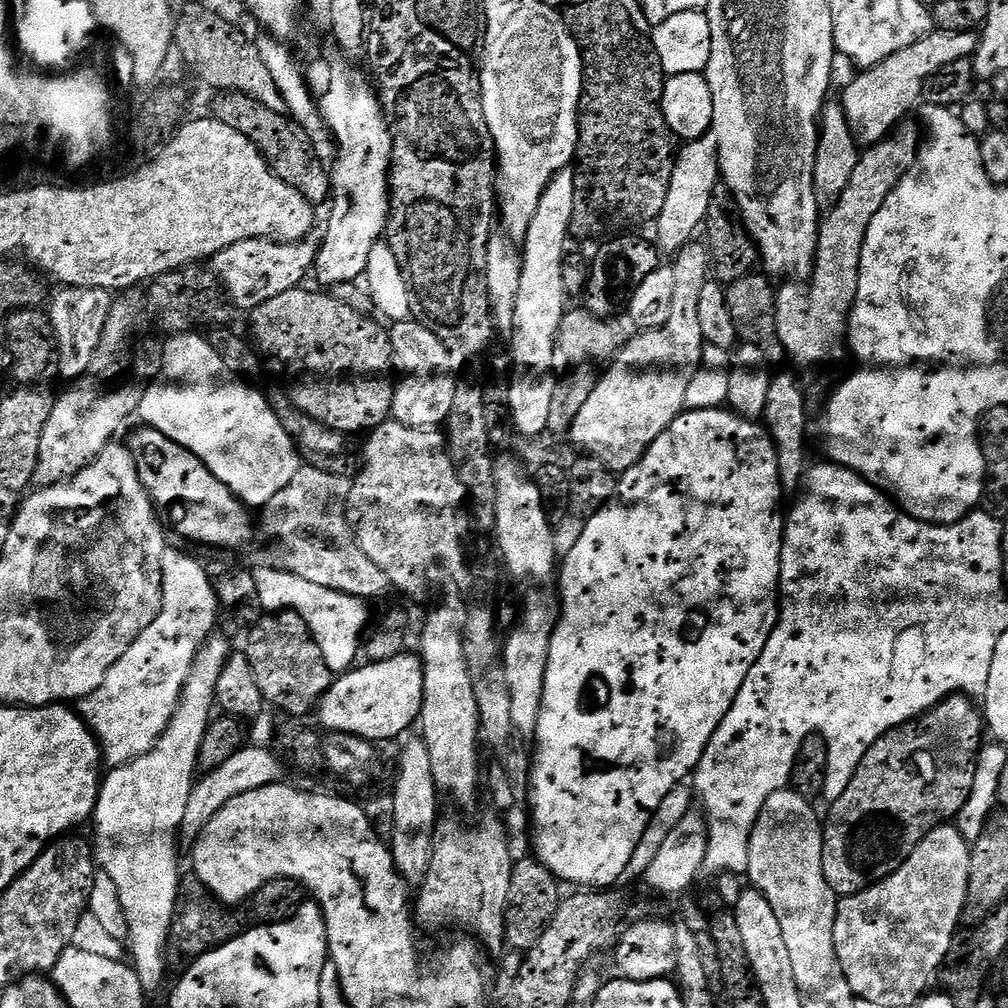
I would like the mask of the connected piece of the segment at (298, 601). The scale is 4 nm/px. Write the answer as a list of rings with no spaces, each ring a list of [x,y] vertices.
[[[257,567],[255,571],[254,595],[265,613],[289,611],[300,615],[312,631],[312,638],[321,647],[322,658],[332,673],[343,674],[357,663],[356,655],[361,655],[362,637],[365,635],[365,601],[359,600],[357,596],[347,596],[341,592],[326,590],[322,586],[314,586],[314,582],[306,582],[306,578],[279,572],[277,568]]]

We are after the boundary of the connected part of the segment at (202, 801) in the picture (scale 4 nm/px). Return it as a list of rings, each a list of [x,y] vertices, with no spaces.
[[[246,746],[238,750],[238,754],[226,758],[226,762],[218,766],[218,770],[203,773],[193,783],[190,802],[186,802],[186,818],[182,818],[178,829],[183,839],[185,836],[188,842],[196,841],[202,830],[206,830],[210,818],[214,818],[214,814],[218,814],[218,810],[222,810],[222,806],[230,802],[230,798],[238,798],[238,794],[246,794],[250,790],[262,790],[262,786],[279,784],[285,779],[285,761],[271,747],[268,747],[269,749],[252,747]]]

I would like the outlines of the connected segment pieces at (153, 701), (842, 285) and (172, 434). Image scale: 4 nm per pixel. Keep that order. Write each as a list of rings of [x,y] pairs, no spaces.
[[[168,546],[162,554],[162,574],[162,606],[158,618],[154,618],[154,622],[150,622],[150,626],[138,634],[130,650],[126,650],[126,654],[122,654],[122,658],[110,666],[102,686],[98,686],[98,690],[94,690],[78,704],[80,717],[88,723],[88,729],[100,741],[102,760],[109,769],[121,768],[123,764],[138,759],[155,746],[180,704],[180,695],[192,673],[196,655],[217,629],[216,589],[213,577],[208,577],[207,570],[194,557]]]
[[[905,123],[897,127],[887,138],[877,144],[865,147],[860,154],[858,166],[854,166],[854,174],[850,174],[850,182],[846,182],[846,190],[823,213],[816,247],[816,261],[812,264],[812,274],[807,283],[784,282],[779,285],[776,294],[776,325],[778,338],[784,348],[787,359],[797,364],[795,367],[816,368],[819,364],[832,364],[846,356],[846,333],[848,331],[848,316],[858,294],[858,278],[860,277],[860,262],[862,246],[866,242],[866,230],[870,230],[870,222],[874,222],[874,214],[882,210],[882,202],[898,186],[905,172],[916,163],[917,155],[922,147],[922,132],[919,127]]]
[[[172,334],[167,337],[168,345],[164,348],[164,365],[158,368],[158,375],[151,381],[152,385],[144,388],[144,397],[140,399],[140,407],[138,416],[147,427],[158,430],[162,434],[166,434],[166,438],[170,438],[174,442],[178,442],[178,446],[182,446],[186,450],[190,450],[202,463],[210,470],[210,474],[214,474],[214,478],[218,478],[218,482],[222,482],[229,488],[232,493],[247,504],[249,509],[262,510],[270,502],[270,498],[274,498],[274,494],[278,494],[278,490],[282,490],[286,486],[290,486],[290,482],[294,478],[294,474],[298,474],[298,470],[302,466],[299,452],[296,451],[296,445],[292,443],[292,439],[286,434],[286,430],[282,426],[282,422],[278,422],[278,418],[274,414],[268,397],[262,391],[255,392],[251,388],[251,383],[245,382],[238,378],[234,373],[226,368],[222,359],[215,353],[214,347],[210,346],[207,338],[200,334]]]

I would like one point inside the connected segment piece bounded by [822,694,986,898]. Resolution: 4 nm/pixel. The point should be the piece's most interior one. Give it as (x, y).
(914, 778)

